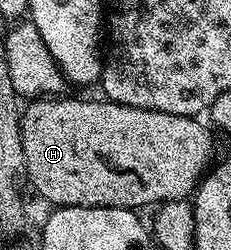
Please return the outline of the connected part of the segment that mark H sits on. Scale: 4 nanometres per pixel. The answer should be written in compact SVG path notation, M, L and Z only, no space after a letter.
M66 96L34 99L22 110L21 141L27 182L53 206L108 206L137 210L146 205L157 207L164 201L184 201L197 189L215 160L214 137L201 125L198 117L128 107L109 99L81 101L78 97Z

